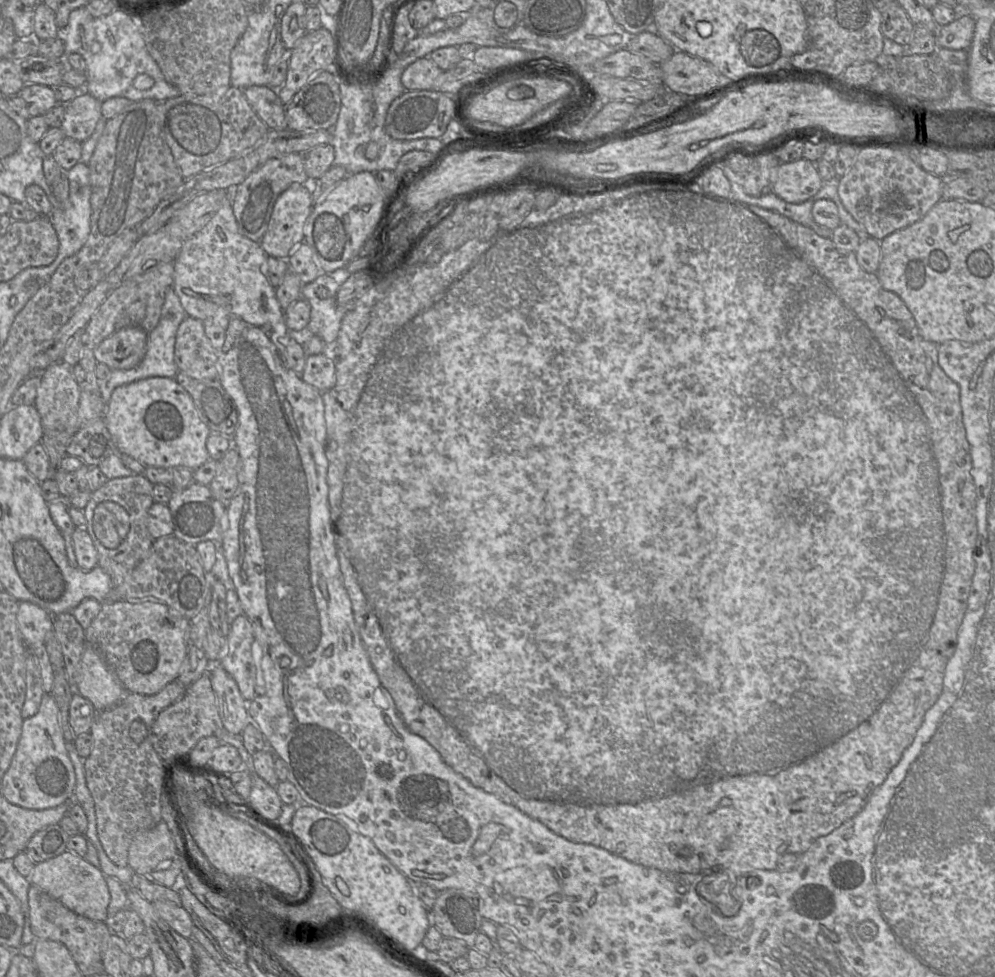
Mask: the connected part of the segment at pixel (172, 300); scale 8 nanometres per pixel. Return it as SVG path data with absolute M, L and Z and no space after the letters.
M173 288L166 292L165 301L162 307L161 318L158 325L148 333L146 353L138 366L129 370L112 369L109 376L99 380L98 385L103 402L107 404L111 398L112 392L118 386L126 385L137 380L149 377L167 377L175 378L178 373L178 367L175 363L175 343L177 330L181 322L187 317L179 297Z

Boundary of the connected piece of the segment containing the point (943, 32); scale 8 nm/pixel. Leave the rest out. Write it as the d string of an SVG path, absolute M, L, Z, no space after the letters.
M962 12L953 22L939 26L936 32L938 47L961 50L971 46L975 30L975 20Z

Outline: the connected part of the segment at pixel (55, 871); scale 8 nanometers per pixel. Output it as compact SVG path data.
M66 850L54 858L36 863L29 880L32 885L60 901L74 913L93 921L105 922L110 903L105 874L101 869L87 862L84 857Z

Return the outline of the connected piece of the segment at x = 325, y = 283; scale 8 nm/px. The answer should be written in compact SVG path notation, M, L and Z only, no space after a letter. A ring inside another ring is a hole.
M322 274L314 281L303 284L301 299L308 301L311 307L310 319L306 329L320 337L328 347L333 347L337 341L344 315L353 309L353 303L338 305L336 294L340 285L329 274ZM319 287L329 290L329 297L321 299L317 295Z

